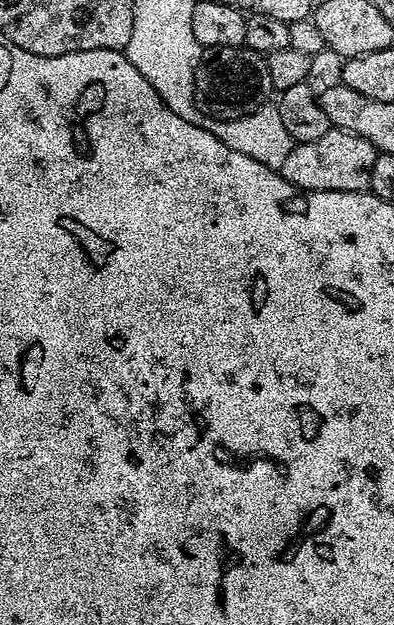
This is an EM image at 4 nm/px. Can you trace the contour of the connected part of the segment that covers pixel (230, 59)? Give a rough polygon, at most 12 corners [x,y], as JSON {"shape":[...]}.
{"shape":[[246,45],[206,49],[193,99],[235,120],[266,105],[265,58]]}

